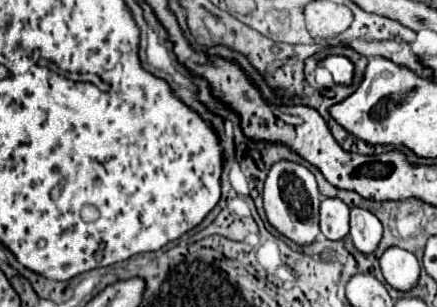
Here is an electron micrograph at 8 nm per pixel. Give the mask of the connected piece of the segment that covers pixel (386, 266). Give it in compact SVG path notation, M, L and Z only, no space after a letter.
M390 247L382 253L380 269L388 285L398 291L410 291L420 277L420 265L416 255L398 247Z

